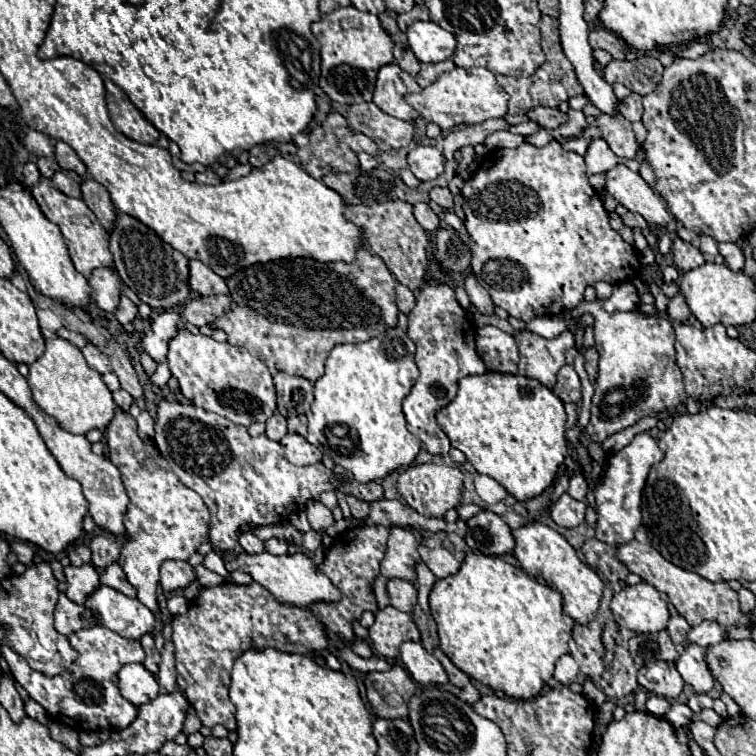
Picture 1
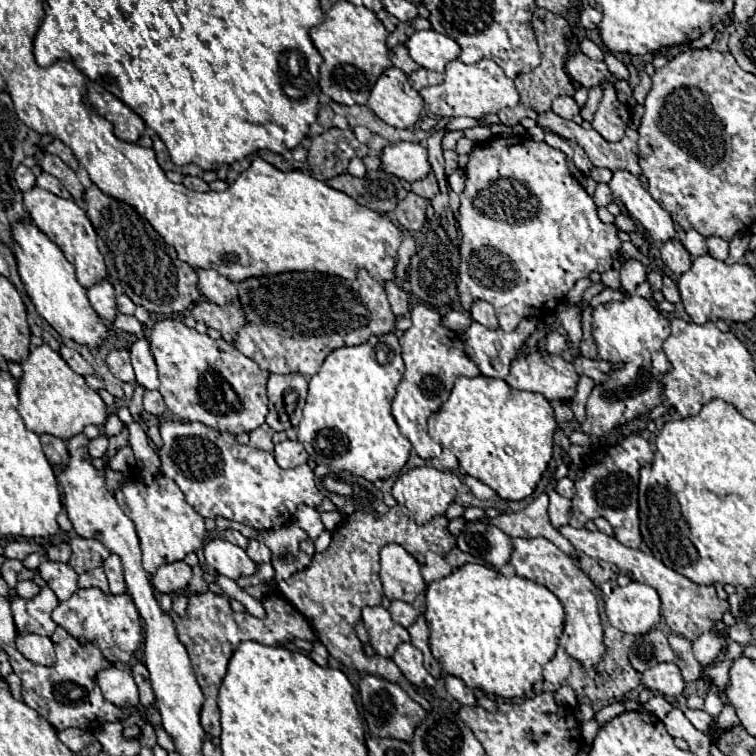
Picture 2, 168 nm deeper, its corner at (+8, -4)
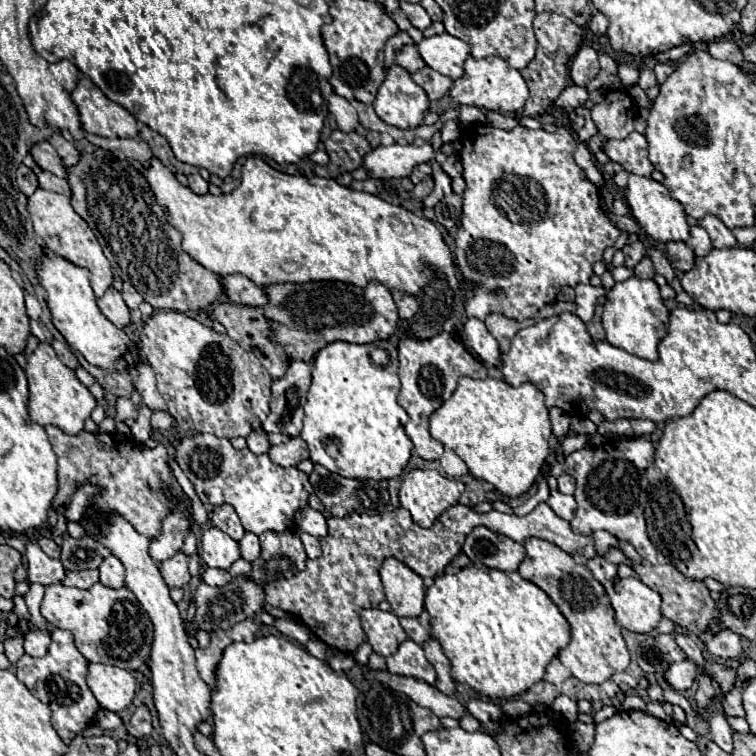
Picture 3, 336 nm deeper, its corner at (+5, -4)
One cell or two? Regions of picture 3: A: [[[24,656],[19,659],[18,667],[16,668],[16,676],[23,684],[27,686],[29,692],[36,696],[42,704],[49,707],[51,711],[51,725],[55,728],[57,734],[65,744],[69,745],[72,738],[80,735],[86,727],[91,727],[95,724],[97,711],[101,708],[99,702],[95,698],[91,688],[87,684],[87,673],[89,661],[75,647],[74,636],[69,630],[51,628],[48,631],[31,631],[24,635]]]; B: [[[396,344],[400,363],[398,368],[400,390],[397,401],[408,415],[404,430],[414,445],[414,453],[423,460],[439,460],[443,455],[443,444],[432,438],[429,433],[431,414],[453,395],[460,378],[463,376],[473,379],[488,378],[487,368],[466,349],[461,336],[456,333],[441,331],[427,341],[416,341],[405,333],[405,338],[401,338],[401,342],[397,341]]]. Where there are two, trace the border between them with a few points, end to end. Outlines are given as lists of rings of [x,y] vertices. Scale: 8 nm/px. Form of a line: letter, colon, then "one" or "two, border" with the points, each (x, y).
A: two, border (50, 630), (50, 643), (43, 655), (35, 657), (27, 653), (25, 654)
B: one

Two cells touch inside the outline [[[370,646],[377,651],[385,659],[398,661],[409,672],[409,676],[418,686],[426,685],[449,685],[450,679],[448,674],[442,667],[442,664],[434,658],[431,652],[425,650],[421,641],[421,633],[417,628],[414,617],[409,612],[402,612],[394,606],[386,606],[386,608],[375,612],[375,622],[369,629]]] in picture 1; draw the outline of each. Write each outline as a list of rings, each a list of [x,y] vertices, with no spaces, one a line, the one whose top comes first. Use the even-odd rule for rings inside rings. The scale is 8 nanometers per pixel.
[[[391,605],[375,612],[375,622],[369,629],[368,640],[377,653],[392,661],[398,661],[402,643],[422,642],[411,613],[402,612]]]
[[[406,641],[402,643],[398,662],[409,672],[409,676],[418,686],[450,686],[450,679],[444,667],[431,652],[425,650],[422,642]]]

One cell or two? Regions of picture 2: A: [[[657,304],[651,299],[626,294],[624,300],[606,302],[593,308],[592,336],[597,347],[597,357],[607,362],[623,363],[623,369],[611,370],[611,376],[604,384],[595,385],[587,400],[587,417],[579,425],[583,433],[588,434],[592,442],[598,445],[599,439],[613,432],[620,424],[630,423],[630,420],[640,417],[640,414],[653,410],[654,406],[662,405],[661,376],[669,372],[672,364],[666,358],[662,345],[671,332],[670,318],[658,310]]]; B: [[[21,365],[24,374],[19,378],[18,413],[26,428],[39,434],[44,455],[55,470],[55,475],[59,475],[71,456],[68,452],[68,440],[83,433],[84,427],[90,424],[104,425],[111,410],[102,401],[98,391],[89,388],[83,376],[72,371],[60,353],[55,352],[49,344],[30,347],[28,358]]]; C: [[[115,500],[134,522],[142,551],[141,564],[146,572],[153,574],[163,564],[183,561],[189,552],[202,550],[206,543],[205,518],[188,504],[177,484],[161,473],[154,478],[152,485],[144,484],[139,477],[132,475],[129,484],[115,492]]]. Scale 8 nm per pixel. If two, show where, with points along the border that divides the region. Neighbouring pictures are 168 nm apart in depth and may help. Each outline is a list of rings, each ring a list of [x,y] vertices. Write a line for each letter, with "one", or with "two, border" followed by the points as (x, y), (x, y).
A: one
B: two, border (39, 435), (45, 432), (51, 433), (67, 441)
C: one

